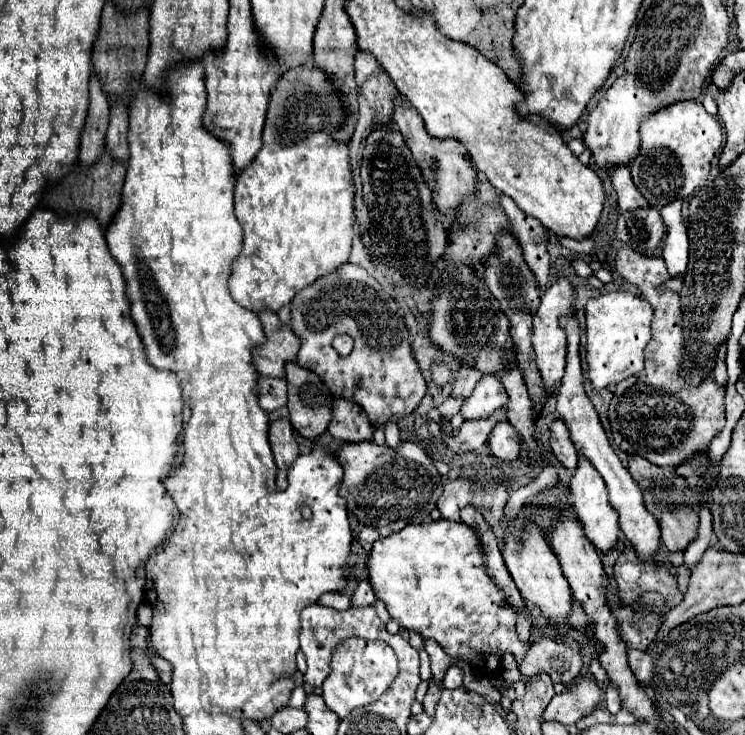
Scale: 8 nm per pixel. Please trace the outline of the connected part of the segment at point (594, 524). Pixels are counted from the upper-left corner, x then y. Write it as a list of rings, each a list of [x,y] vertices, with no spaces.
[[[579,455],[579,465],[577,471],[571,477],[569,483],[571,489],[571,503],[575,507],[575,515],[581,519],[583,523],[583,531],[585,537],[601,551],[601,553],[609,553],[613,549],[617,549],[619,543],[619,525],[617,525],[617,513],[611,509],[609,501],[607,501],[607,489],[603,483],[603,477],[599,477],[599,473],[595,473],[595,467],[583,457]]]

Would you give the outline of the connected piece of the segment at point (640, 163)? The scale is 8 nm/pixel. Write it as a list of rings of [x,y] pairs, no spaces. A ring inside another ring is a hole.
[[[679,101],[645,115],[639,133],[641,149],[631,161],[629,171],[635,187],[653,207],[663,207],[675,199],[685,199],[701,187],[723,141],[719,121],[709,115],[699,101]]]

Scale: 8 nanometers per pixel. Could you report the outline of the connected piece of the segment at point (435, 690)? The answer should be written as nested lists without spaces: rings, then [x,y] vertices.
[[[431,679],[431,681],[429,681],[427,695],[425,695],[425,699],[423,699],[423,709],[425,709],[429,715],[435,715],[435,707],[437,707],[437,703],[439,703],[441,693],[443,693],[443,687]]]

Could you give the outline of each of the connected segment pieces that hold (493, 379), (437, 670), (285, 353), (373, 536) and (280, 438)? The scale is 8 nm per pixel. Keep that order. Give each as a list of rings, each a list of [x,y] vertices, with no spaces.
[[[487,373],[481,377],[481,381],[475,385],[471,397],[461,407],[461,413],[465,419],[475,417],[487,417],[495,409],[503,407],[507,403],[507,391],[501,383],[501,377],[497,373]]]
[[[425,639],[425,651],[427,651],[429,657],[431,657],[431,671],[433,671],[435,681],[443,681],[445,671],[447,671],[453,663],[459,661],[457,657],[447,655],[447,653],[437,645],[437,641],[433,641],[433,639]]]
[[[263,309],[257,315],[263,323],[265,341],[253,349],[255,367],[261,375],[285,377],[285,363],[295,361],[299,351],[299,339],[289,329],[289,325],[281,323],[275,311]]]
[[[365,525],[363,529],[361,529],[361,533],[359,533],[359,541],[361,541],[361,545],[363,545],[363,549],[369,553],[371,551],[371,545],[373,545],[373,541],[377,541],[379,539],[379,531],[375,529],[375,527],[371,527],[371,525]]]
[[[277,419],[269,425],[269,443],[271,443],[275,465],[277,465],[277,489],[285,489],[287,469],[293,463],[293,459],[299,455],[299,447],[297,447],[289,419]]]

